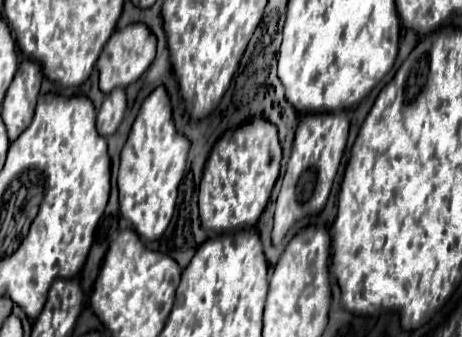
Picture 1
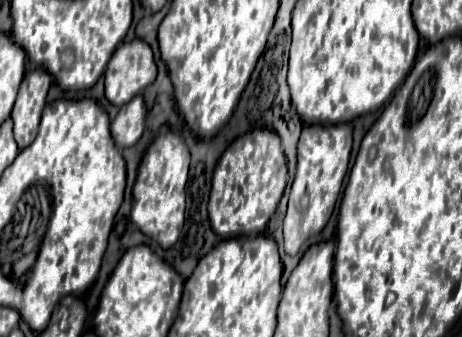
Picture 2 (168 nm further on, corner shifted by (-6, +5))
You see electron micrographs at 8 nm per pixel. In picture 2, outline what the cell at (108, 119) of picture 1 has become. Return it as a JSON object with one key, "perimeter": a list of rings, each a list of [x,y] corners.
{"perimeter":[[[133,96],[127,104],[123,104],[111,122],[111,136],[117,148],[133,146],[143,134],[145,122],[145,102],[143,96]]]}

